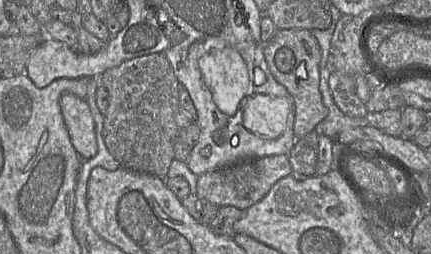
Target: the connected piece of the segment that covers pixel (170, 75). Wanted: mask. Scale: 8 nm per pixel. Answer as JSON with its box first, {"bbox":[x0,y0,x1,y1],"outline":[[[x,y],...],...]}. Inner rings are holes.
{"bbox":[99,53,180,180],"outline":[[[160,53],[133,58],[106,70],[99,80],[109,94],[103,140],[111,156],[121,168],[166,180],[180,129],[174,120],[174,114],[180,108],[179,81],[168,59]]]}

